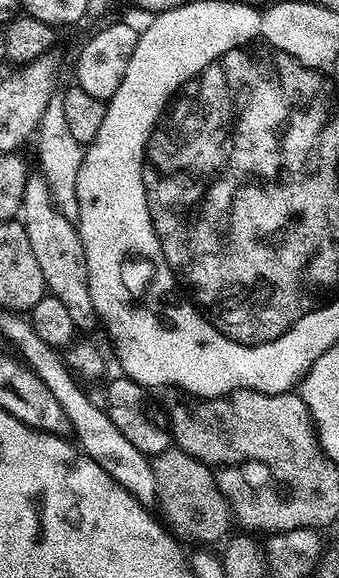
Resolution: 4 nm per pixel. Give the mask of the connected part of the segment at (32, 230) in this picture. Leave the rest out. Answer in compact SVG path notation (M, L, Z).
M26 187L25 197L21 199L19 219L27 230L27 238L31 238L31 248L35 250L35 260L39 262L39 270L43 270L48 295L59 298L59 302L67 306L71 322L75 322L78 333L89 334L93 327L98 327L99 321L95 302L91 302L87 254L83 250L81 234L70 217L69 221L63 213L57 212L52 198L49 197L48 187L33 187Z

